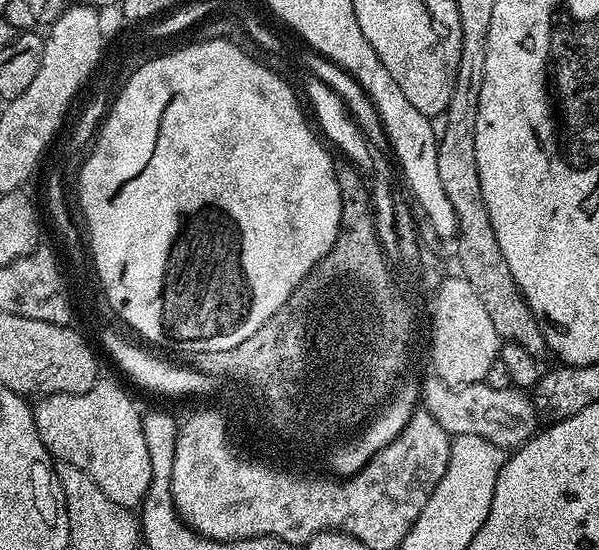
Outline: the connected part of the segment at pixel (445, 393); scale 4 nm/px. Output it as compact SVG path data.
M438 379L424 380L421 385L421 405L441 423L441 427L455 437L481 435L499 449L514 451L535 436L537 414L534 404L522 389L498 389L486 383L477 385L446 385Z

